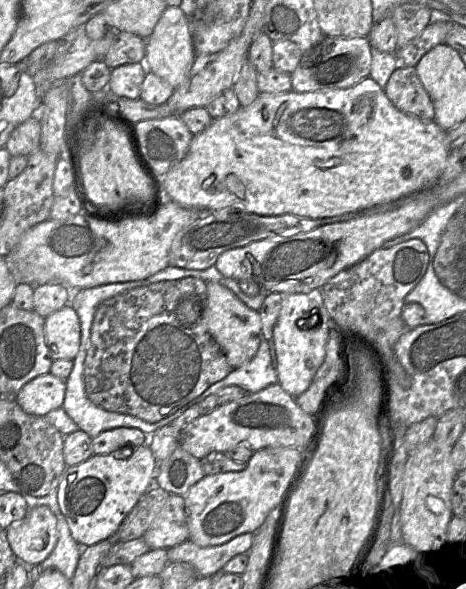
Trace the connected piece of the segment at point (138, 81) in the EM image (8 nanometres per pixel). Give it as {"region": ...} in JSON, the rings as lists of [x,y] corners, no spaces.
{"region":[[[132,63],[111,69],[108,89],[116,96],[137,99],[145,78],[145,72],[140,63]]]}

